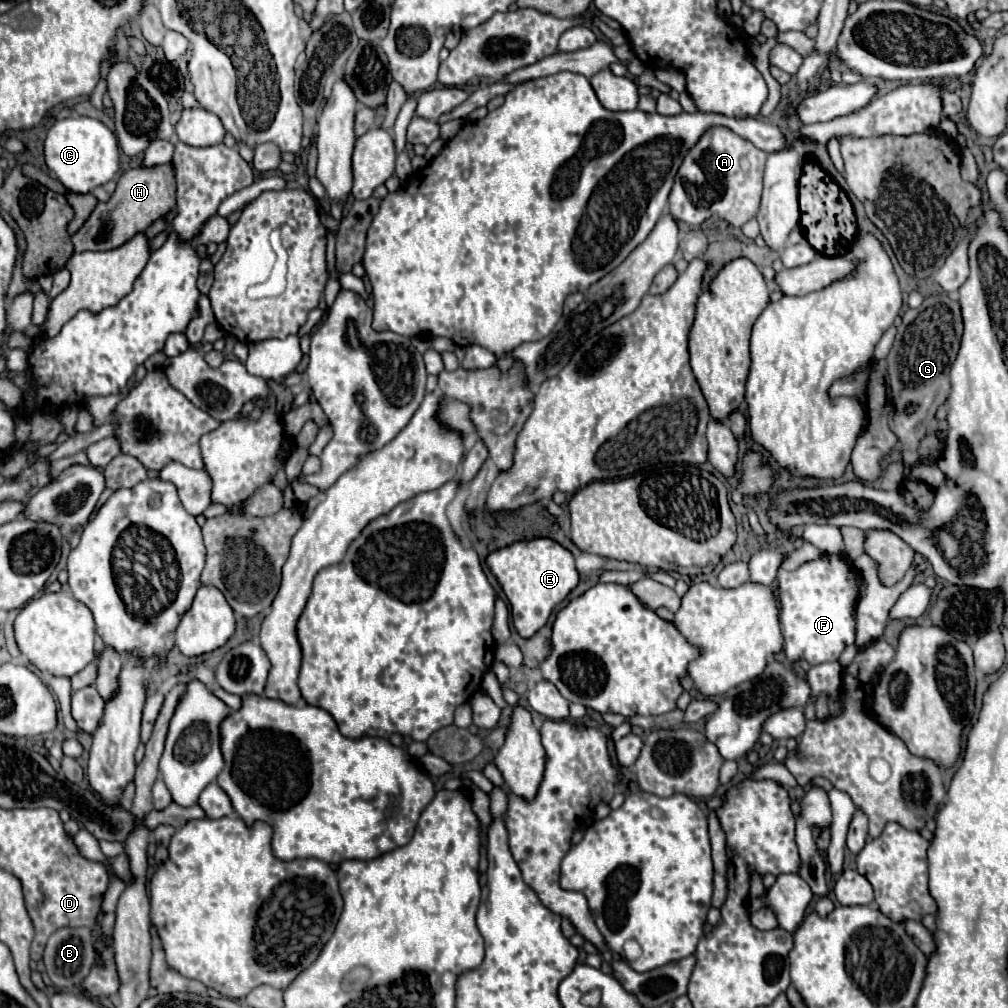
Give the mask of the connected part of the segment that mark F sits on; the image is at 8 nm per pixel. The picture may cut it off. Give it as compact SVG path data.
M826 554L820 560L806 562L800 568L786 572L778 570L778 600L780 600L780 618L784 618L784 654L786 662L792 666L798 660L806 660L808 664L816 662L832 662L838 660L842 650L848 644L854 644L854 608L856 608L856 598L858 598L858 574L850 568L850 564L838 556Z

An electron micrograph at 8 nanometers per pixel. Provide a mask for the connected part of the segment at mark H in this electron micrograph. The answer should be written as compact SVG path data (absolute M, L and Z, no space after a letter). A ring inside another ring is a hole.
M138 166L126 170L112 194L104 204L98 204L84 226L72 236L74 252L86 250L114 250L144 232L150 224L164 218L176 206L176 174L174 166Z

